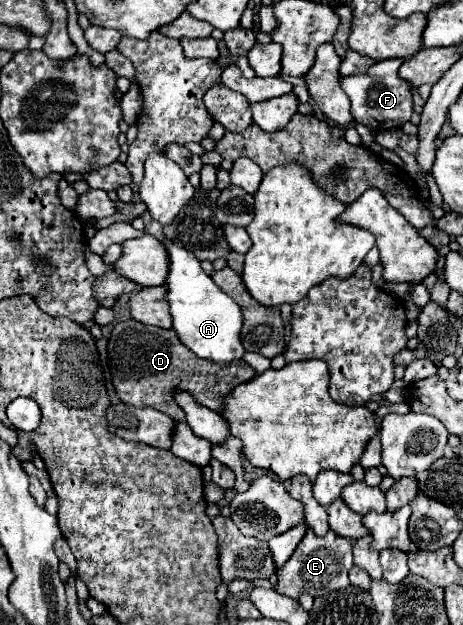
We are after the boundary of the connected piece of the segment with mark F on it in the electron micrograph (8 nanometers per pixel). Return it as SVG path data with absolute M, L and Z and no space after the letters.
M382 60L376 62L366 74L342 76L342 88L352 102L354 122L368 126L372 132L388 132L402 128L412 116L412 92L410 82L398 78L398 68L402 60Z

